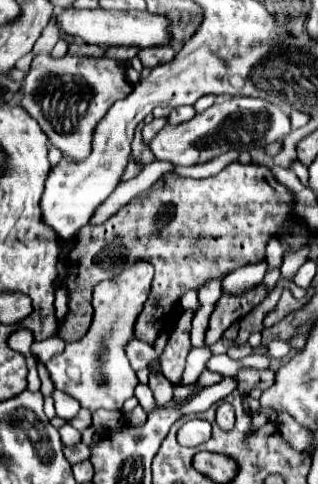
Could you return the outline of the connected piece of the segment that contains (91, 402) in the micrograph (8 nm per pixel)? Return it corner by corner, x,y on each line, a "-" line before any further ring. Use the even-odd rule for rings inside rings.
140,262
124,270
116,278
96,284
94,298
92,298
94,320
92,320
90,332
82,340
68,342
62,354
46,362
54,388
70,394
90,412
96,412
100,408
122,410
122,404
134,396
138,378
126,358
124,344
134,338
132,336
134,322
148,298
152,274
154,274
152,266
146,262

